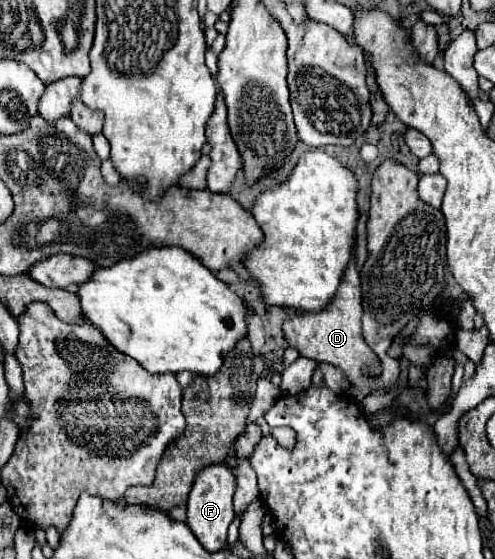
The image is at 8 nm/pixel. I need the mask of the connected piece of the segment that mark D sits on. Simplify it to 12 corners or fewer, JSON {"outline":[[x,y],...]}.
{"outline":[[351,257],[327,309],[283,321],[303,357],[353,385],[377,357],[361,337],[361,281]]}

